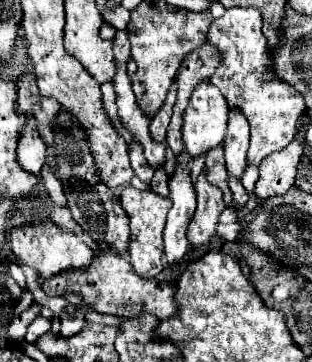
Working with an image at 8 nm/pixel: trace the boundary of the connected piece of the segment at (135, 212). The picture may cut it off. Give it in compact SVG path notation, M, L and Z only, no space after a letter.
M125 186L121 190L121 206L131 220L131 242L129 242L129 256L135 274L141 278L155 278L163 266L163 226L165 216L169 212L169 198L159 196L151 190L137 190L133 186Z

